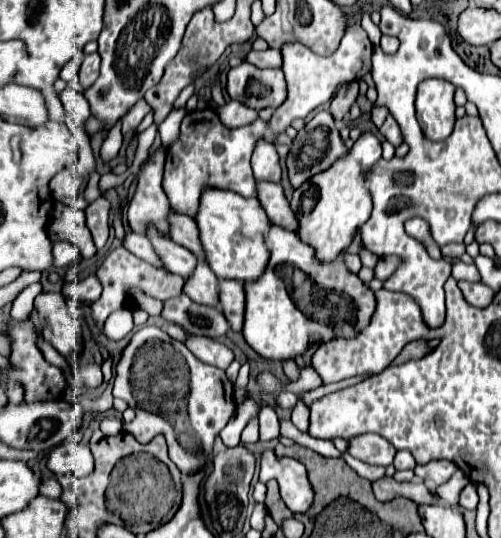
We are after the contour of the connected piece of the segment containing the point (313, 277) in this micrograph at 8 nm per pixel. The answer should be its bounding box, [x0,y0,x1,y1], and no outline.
[243,224,375,360]

